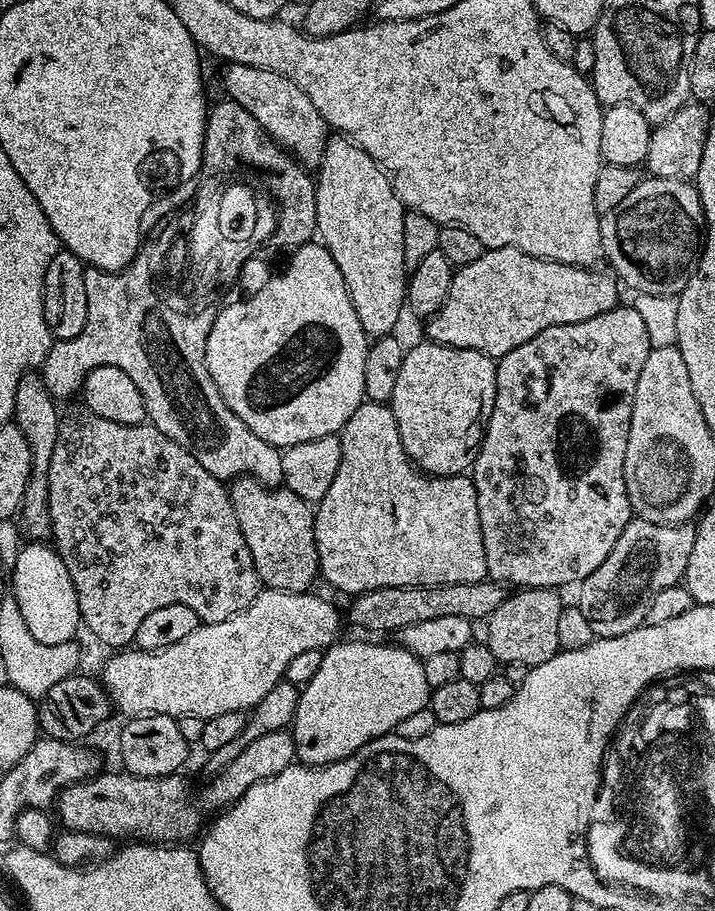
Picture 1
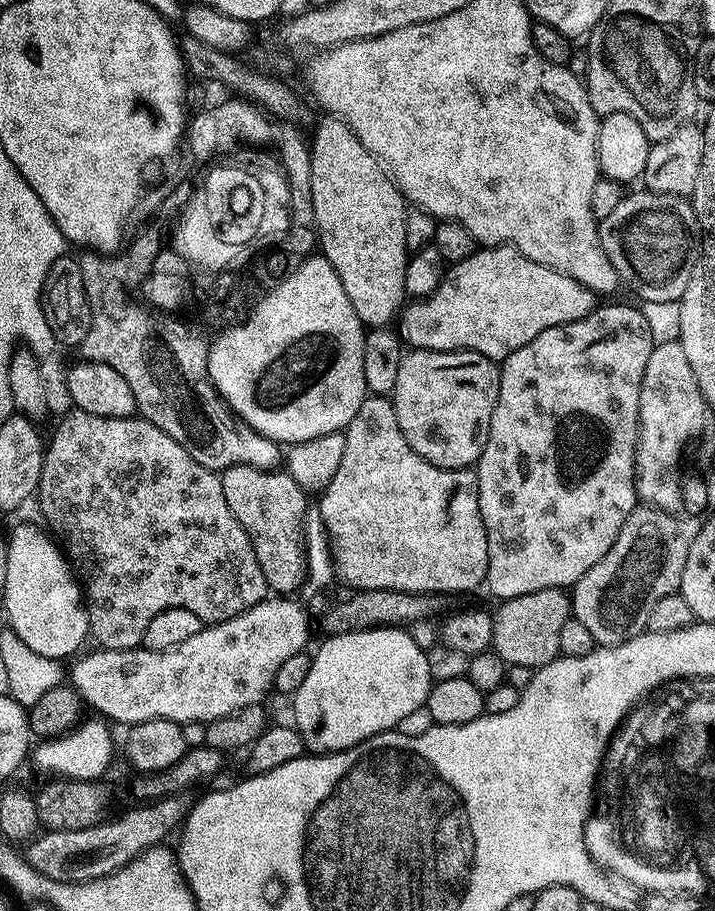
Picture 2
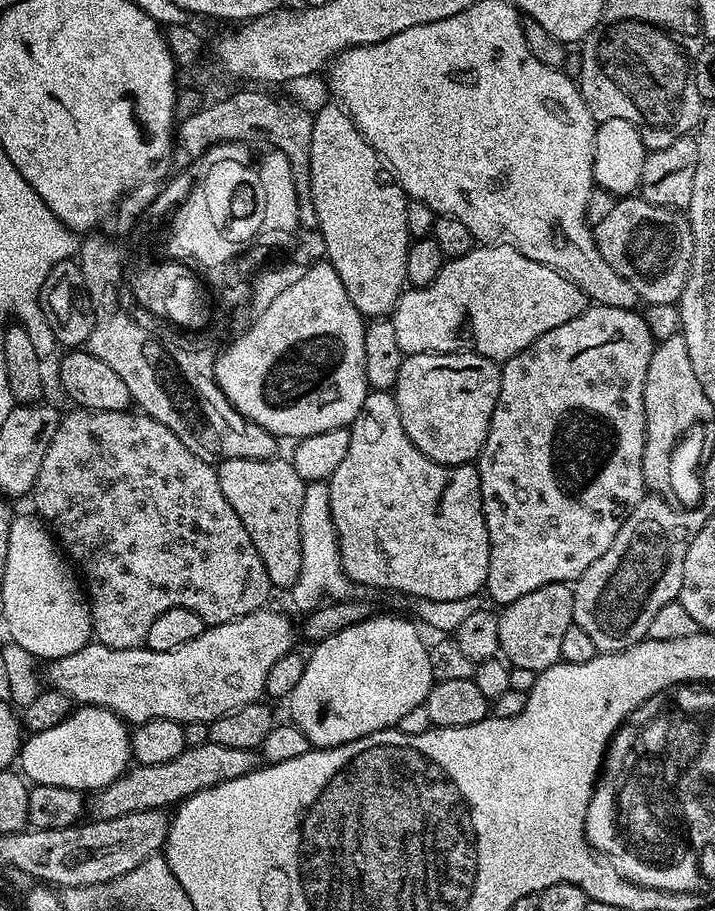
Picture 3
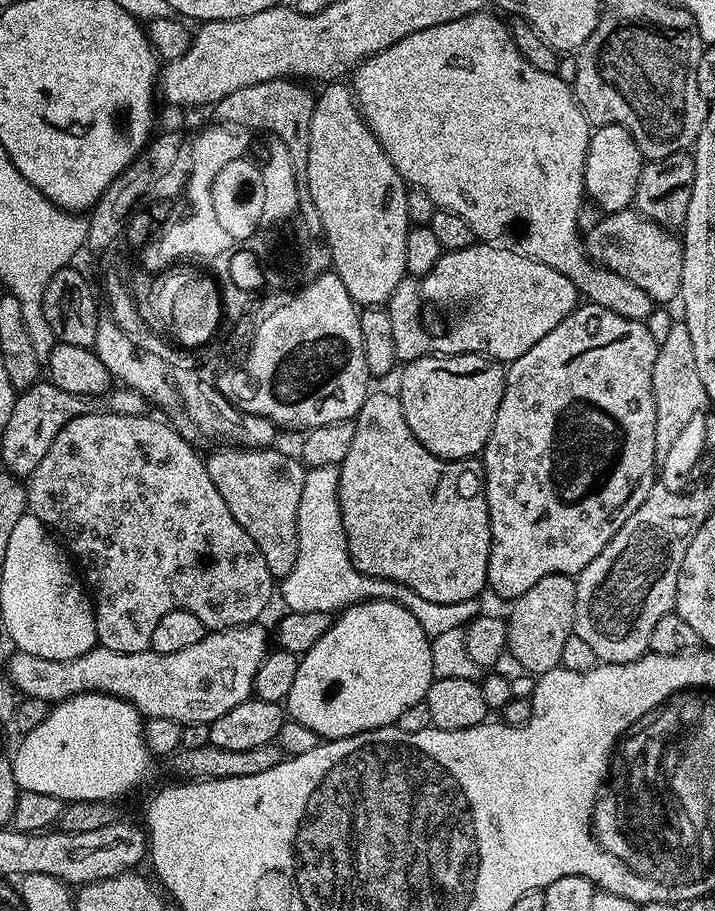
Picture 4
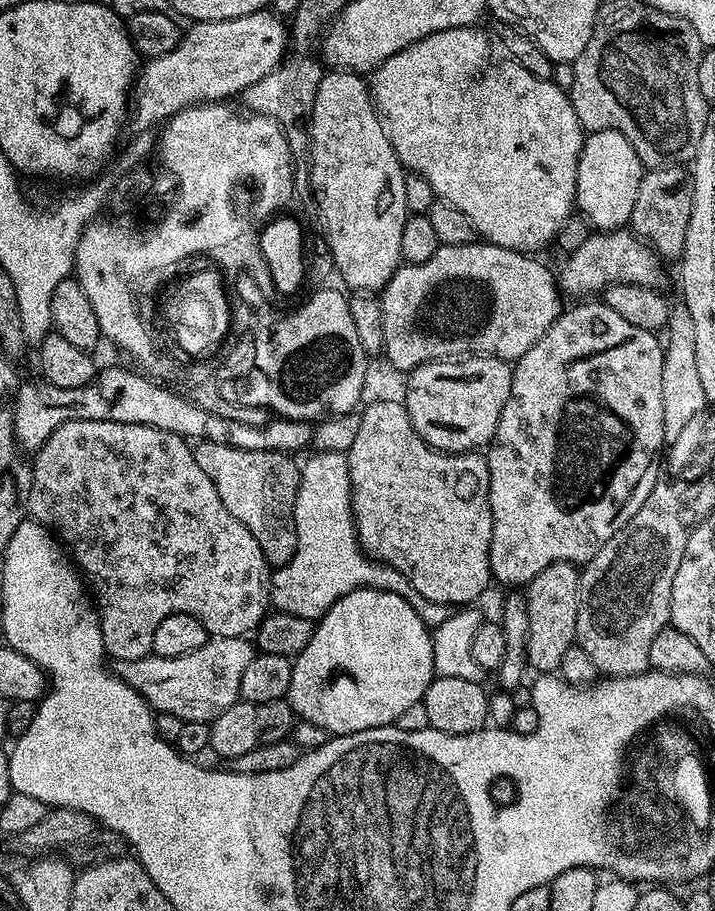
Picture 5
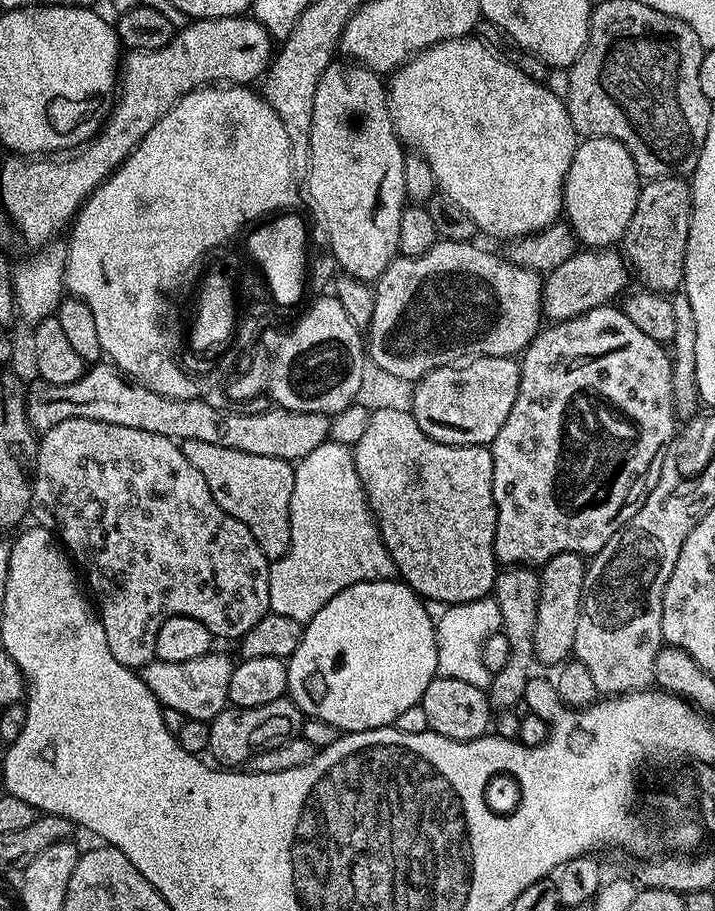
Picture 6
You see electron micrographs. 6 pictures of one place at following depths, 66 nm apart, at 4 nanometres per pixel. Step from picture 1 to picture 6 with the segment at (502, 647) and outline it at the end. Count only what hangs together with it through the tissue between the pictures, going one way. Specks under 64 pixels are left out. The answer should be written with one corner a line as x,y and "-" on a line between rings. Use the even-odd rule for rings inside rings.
567,552
550,558
539,569
538,626
534,626
534,650
541,665
544,663
560,666
573,655
572,647
574,634
578,630
585,567
585,557

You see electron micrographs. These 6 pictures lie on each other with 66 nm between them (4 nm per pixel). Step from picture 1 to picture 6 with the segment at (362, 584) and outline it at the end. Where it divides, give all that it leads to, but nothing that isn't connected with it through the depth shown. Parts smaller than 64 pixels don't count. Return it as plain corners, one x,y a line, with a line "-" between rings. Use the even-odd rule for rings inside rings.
380,408
372,412
370,423
362,433
362,438
354,446
352,453
358,478
364,487
364,493
368,495
368,507
371,508
376,524
380,528
380,541
386,546
390,558
394,558
397,573
402,577
404,583
409,584
412,589
425,601
441,600
441,605
461,604
462,602
474,602
485,599
495,589
498,561
494,554
494,530
496,529
496,507
494,506
494,490
492,479
494,478
494,462
492,461
491,447
482,444
443,444
434,442
418,426
418,422
412,417
411,411
400,408

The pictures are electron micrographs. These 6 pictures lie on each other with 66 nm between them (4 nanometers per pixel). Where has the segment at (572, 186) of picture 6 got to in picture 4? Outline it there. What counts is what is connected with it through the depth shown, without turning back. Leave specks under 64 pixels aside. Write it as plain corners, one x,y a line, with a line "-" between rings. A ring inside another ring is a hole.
617,124
599,125
588,137
584,167
584,190
587,199
605,212
623,212
635,201
642,157
634,138

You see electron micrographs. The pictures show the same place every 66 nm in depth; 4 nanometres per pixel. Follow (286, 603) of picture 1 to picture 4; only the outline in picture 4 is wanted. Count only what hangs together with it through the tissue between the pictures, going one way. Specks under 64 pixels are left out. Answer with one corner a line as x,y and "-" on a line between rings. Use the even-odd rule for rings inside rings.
263,623
244,624
240,628
222,628
209,631
195,646
186,646
174,654
158,654
151,650
138,654
122,654
109,648
91,648
73,660
47,660
38,654
13,651
6,673
12,687
21,697
40,698
49,702
68,700
83,692
104,692
130,702
144,718
170,718
181,726
186,724
213,724
226,710
234,710
252,696
254,674
262,666
270,651
270,636
264,633

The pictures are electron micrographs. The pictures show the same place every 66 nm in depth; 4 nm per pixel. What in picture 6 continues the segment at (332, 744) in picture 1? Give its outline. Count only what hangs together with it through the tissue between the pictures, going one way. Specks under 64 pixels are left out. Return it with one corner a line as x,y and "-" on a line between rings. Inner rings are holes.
403,579
395,580
375,580
374,582
358,582
354,586
346,586
314,618
310,618
303,625
300,641
294,650
294,654
289,656
286,663
288,666
288,690
287,695
299,706
300,711
305,717
330,722
330,726
340,729
341,733
361,732
362,730
374,730
375,728
386,728
395,725
398,714
410,710
413,706
420,703
422,694
426,694
426,686
435,680
438,673
438,646
436,645
436,626
433,613
428,613
429,605
410,587
404,583

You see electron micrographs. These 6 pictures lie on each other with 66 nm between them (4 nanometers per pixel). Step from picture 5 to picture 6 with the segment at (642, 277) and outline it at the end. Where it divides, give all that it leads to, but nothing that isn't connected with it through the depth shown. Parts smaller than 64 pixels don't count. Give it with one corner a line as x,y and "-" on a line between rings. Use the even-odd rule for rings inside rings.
612,248
577,250
570,258
566,258
566,262
562,262
562,266
543,277
543,315
549,321
559,322
574,318
578,314
586,314
586,310
611,305
615,301
612,299
625,291
623,288
628,284
628,276
630,280
629,265
619,251

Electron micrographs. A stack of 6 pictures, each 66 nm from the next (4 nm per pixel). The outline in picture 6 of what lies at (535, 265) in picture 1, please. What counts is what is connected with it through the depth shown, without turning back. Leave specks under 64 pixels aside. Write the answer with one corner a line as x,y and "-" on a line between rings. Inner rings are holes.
440,240
426,254
397,255
374,281
374,318
366,330
366,356
395,377
415,382
436,368
478,356
519,357
541,331
544,282
539,272
510,263
503,255
483,252
475,243

